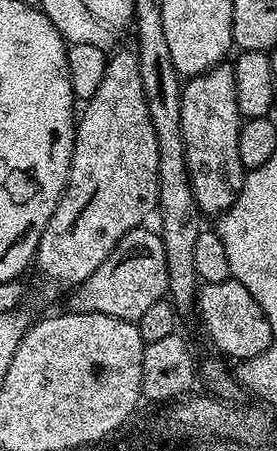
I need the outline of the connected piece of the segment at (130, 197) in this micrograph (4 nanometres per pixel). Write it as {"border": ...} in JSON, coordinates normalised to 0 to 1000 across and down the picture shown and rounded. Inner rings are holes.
{"border":[[[426,106],[383,133],[372,184],[357,202],[303,226],[271,268],[278,304],[264,313],[249,404],[220,428],[213,450],[134,541],[126,596],[148,603],[162,636],[184,645],[213,632],[274,636],[415,557],[430,530],[458,512],[513,506],[538,479],[556,479],[574,432],[574,308],[560,304],[560,273],[545,273],[545,246],[531,242],[531,211],[516,202],[516,175],[502,162],[502,131],[477,106]]]}

